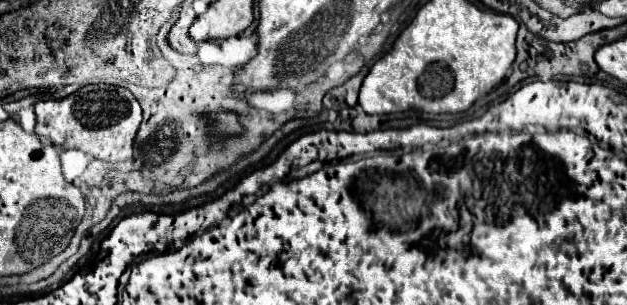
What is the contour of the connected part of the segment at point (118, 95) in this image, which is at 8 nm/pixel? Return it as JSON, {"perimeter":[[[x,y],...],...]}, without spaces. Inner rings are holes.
{"perimeter":[[[111,84],[83,86],[63,100],[37,102],[35,114],[35,134],[49,138],[61,150],[77,148],[103,162],[119,162],[133,156],[133,142],[141,124],[141,106],[127,88]]]}

